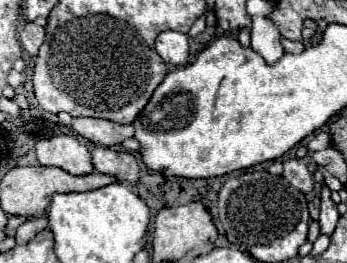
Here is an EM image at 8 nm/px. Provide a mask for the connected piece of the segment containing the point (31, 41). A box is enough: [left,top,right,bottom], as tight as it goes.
[19,22,45,56]

